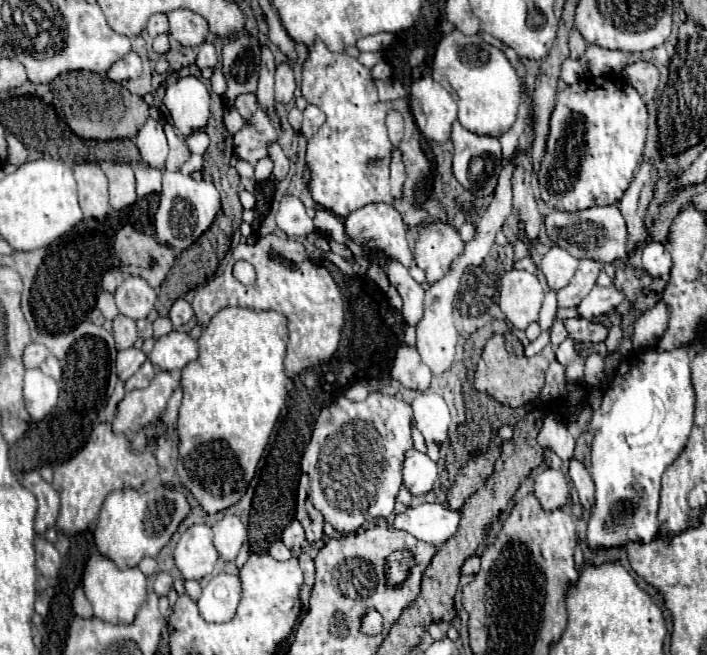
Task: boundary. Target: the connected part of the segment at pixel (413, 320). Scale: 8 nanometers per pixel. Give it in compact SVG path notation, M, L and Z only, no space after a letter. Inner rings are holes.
M397 261L387 263L387 277L389 277L389 283L403 297L401 313L403 313L405 323L417 327L417 323L423 317L423 289L421 289L421 285L407 273L407 267L403 267Z

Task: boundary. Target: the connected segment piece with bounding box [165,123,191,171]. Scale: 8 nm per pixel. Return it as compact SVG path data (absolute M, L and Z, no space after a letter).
M171 123L165 125L165 133L167 133L167 139L169 139L169 157L165 161L165 169L179 171L183 167L183 163L189 159L191 153L189 153L189 149L185 145L185 139L175 133Z

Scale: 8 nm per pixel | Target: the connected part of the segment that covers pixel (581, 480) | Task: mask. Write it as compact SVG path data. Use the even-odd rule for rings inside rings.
M577 459L569 461L569 479L573 481L573 487L579 493L581 505L591 507L595 501L595 485L593 485L593 479L591 479L587 467L581 461L577 461Z

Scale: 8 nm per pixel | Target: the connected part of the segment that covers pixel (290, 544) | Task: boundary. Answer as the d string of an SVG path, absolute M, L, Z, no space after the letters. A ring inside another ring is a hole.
M291 521L291 523L287 525L287 529L283 531L283 535L281 535L281 541L283 541L285 547L291 549L293 553L305 549L305 547L307 547L307 541L305 541L305 531L303 531L301 523L299 523L299 521Z

